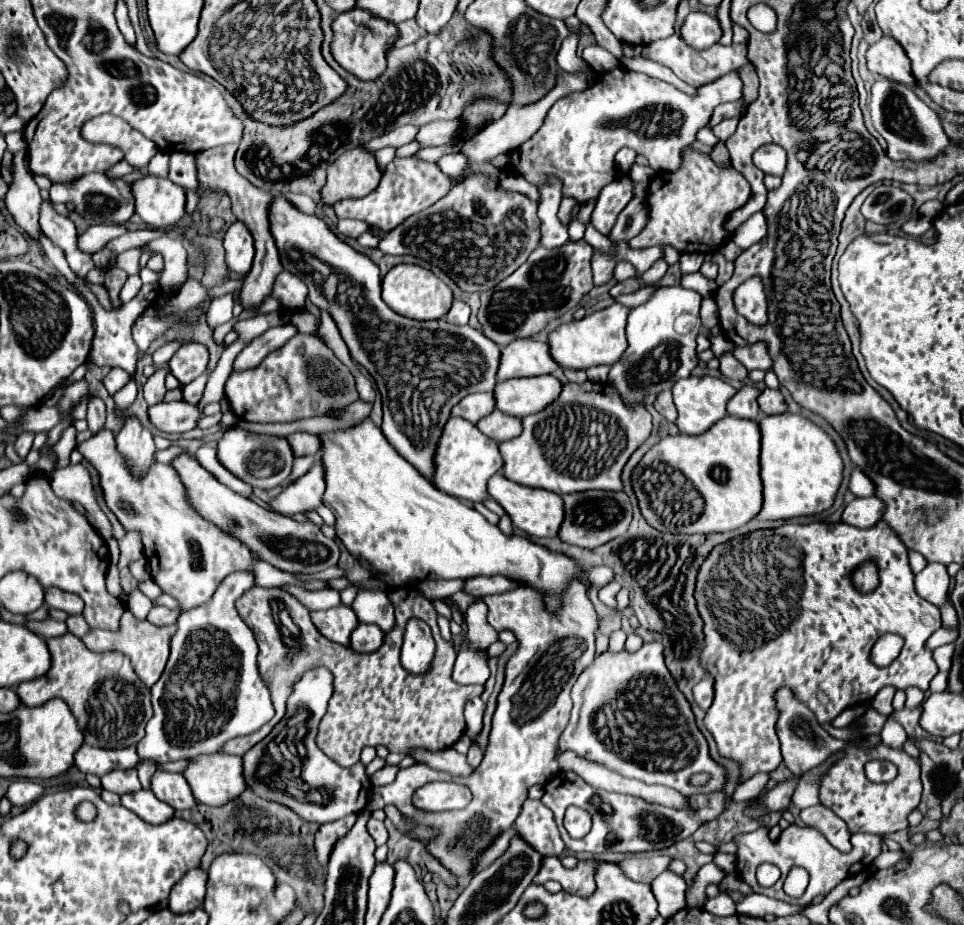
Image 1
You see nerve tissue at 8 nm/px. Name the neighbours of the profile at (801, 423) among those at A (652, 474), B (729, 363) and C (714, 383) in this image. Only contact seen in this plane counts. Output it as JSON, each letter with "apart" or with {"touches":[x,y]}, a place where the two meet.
{"A":{"touches":[760,467]},"B":"apart","C":"apart"}

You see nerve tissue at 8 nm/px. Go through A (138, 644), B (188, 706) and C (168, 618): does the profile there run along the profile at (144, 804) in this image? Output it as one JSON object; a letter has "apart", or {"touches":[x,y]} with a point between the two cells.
{"A":"apart","B":"apart","C":"apart"}

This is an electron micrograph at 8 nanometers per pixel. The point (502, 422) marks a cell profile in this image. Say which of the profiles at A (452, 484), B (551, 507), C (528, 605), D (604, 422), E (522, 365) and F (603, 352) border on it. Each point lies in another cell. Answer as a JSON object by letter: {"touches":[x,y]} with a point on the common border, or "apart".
{"A":{"touches":[486,434]},"B":"apart","C":"apart","D":{"touches":[516,436]},"E":"apart","F":"apart"}

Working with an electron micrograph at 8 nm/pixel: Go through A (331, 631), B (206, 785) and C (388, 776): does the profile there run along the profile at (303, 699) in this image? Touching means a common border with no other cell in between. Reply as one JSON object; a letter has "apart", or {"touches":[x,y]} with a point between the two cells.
{"A":"apart","B":{"touches":[243,772]},"C":{"touches":[370,781]}}

